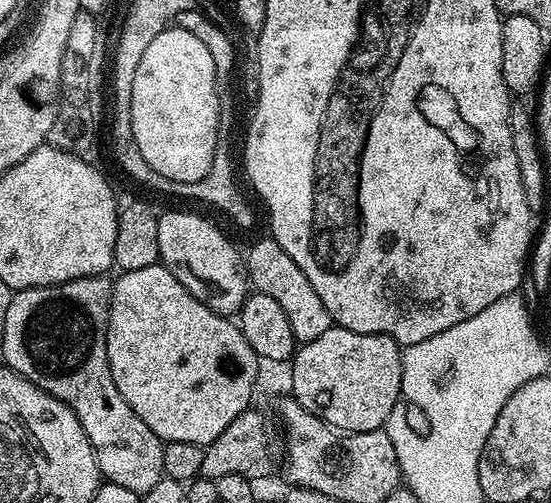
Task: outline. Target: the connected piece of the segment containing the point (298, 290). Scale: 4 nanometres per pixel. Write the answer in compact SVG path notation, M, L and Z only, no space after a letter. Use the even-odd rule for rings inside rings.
M265 236L259 242L250 246L250 251L244 254L244 269L248 275L248 282L257 293L272 296L276 304L288 316L288 324L292 328L295 343L311 342L316 336L324 336L331 328L330 313L324 308L324 300L316 296L316 288L308 284L308 276L300 272L300 264L280 248L280 244L273 236Z

